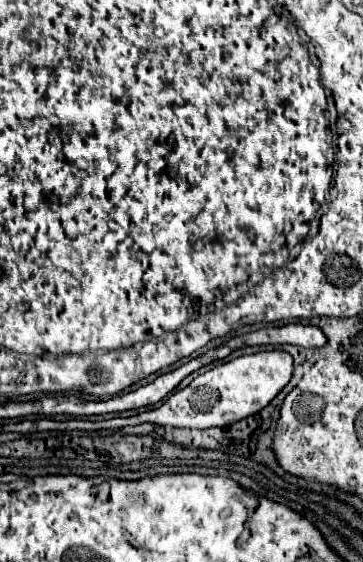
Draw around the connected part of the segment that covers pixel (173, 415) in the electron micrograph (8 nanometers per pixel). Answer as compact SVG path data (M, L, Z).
M265 350L251 356L239 356L225 364L215 366L213 370L199 374L187 388L175 392L169 396L169 400L155 410L141 412L137 416L129 418L111 418L111 420L69 420L69 422L55 422L55 420L43 420L37 422L37 430L119 430L125 426L135 426L143 422L153 422L159 426L173 426L173 428L225 428L233 422L239 422L243 418L249 418L263 410L291 380L293 374L293 358L283 350Z

